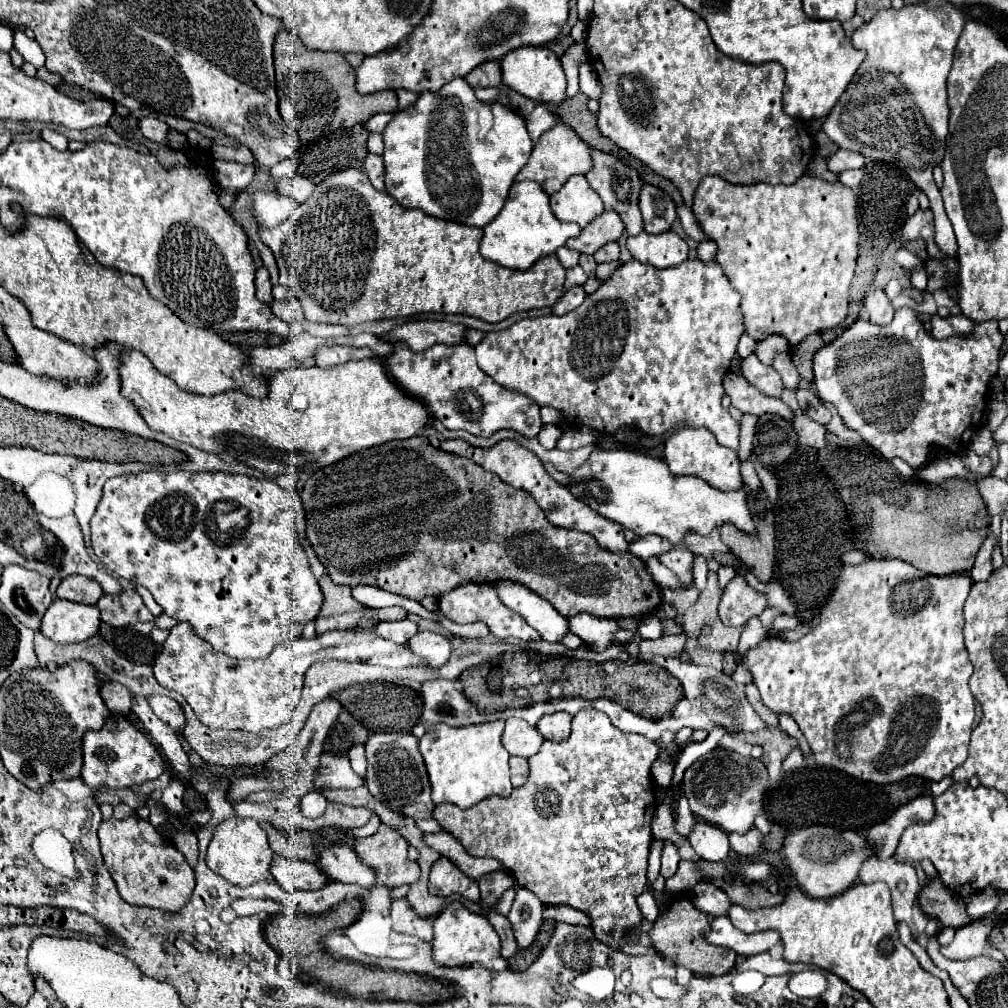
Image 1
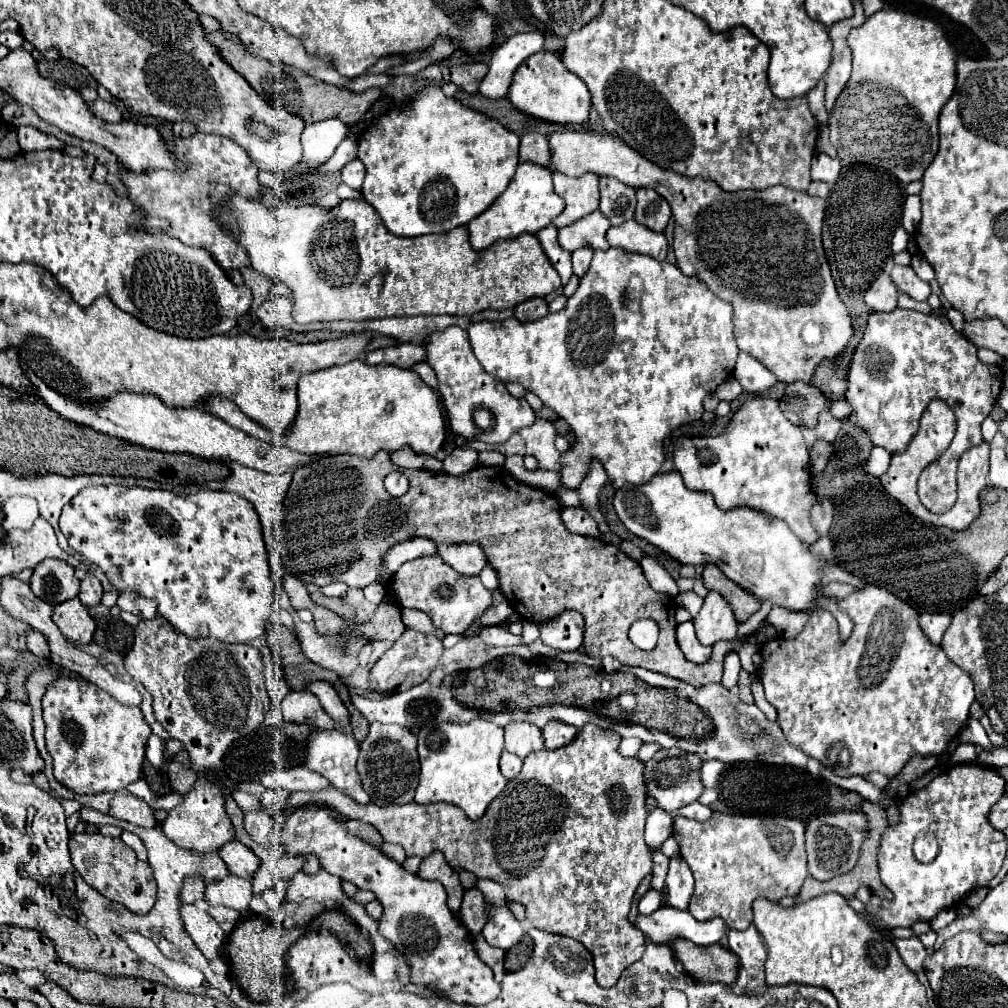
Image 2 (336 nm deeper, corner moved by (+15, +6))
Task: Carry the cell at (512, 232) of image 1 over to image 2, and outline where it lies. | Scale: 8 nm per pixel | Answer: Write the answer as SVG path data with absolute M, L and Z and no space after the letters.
M519 164L507 190L477 218L473 218L467 228L471 236L473 250L483 250L497 240L513 240L525 232L537 234L541 228L549 226L565 210L563 200L553 192L551 172L539 164Z

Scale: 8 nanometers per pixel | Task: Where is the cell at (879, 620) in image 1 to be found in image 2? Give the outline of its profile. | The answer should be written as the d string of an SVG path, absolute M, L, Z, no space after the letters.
M865 584L863 588L853 588L853 592L847 598L835 598L835 600L837 600L837 606L841 608L841 612L845 612L853 620L853 632L851 632L849 640L841 640L841 636L837 632L837 620L833 620L831 612L825 612L825 608L813 608L813 614L811 614L807 626L795 638L775 636L773 640L761 644L761 660L763 662L761 662L761 670L759 670L759 680L765 688L765 698L775 706L775 710L779 714L777 722L779 722L787 742L791 746L803 750L811 758L819 760L825 768L833 770L837 776L847 776L847 778L849 776L867 776L871 772L881 772L887 778L895 778L913 756L945 754L949 742L959 734L959 730L969 720L969 708L975 700L973 682L969 680L969 676L957 664L953 664L953 660L949 660L945 656L941 646L935 646L925 636L925 632L919 626L919 612L913 606L909 606L907 602L903 602L901 598L897 598L895 594L891 594L889 590L879 588L875 584Z

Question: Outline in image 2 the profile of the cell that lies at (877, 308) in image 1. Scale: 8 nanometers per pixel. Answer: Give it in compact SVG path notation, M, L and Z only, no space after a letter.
M883 270L883 274L877 276L877 280L871 282L869 288L865 288L863 300L873 312L875 310L889 312L897 306L897 286L893 284L893 280L889 278L889 274L885 270Z

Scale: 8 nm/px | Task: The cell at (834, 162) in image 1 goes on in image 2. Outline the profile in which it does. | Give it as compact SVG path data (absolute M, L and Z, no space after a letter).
M815 154L811 162L811 180L821 180L833 184L839 178L841 172L841 160L831 158L827 154Z

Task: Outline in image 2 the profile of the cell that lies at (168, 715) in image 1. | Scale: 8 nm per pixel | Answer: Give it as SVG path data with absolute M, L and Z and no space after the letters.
M31 630L31 632L27 634L27 646L29 646L29 650L31 650L35 656L51 660L51 650L49 650L49 644L47 644L47 640L45 640L45 636L43 636L41 632Z

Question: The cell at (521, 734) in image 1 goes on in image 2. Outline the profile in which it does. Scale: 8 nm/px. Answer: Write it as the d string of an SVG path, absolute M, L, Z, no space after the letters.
M513 722L505 726L505 750L525 758L531 752L543 750L541 730L529 722Z

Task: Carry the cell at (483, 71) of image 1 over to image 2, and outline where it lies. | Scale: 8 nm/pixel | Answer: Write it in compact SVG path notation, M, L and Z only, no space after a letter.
M485 62L457 64L457 66L451 66L451 82L457 84L459 88L463 88L465 92L473 94L473 92L477 92L477 86L483 80L483 76L487 74L487 70L489 70L489 66Z

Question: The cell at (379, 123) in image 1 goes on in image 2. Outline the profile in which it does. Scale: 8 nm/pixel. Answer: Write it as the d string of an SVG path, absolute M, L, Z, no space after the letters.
M327 118L321 122L313 122L305 126L301 144L303 144L303 162L301 166L311 168L311 172L327 162L335 148L347 134L347 126L337 118Z

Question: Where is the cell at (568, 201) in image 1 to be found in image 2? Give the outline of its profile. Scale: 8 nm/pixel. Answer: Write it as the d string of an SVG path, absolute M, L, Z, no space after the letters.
M561 172L553 174L555 192L565 200L565 210L553 220L553 226L563 228L575 220L591 214L599 206L599 178L595 174L583 174L579 178L563 176Z

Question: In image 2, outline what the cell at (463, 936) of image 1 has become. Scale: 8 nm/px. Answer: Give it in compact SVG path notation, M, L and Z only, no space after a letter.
M327 806L297 808L287 816L273 846L283 844L289 854L315 854L323 870L353 882L361 890L371 890L383 904L379 930L407 956L415 984L435 984L453 1002L479 1006L495 1000L499 996L499 984L493 980L491 968L475 954L469 930L447 908L445 888L433 880L421 880L417 874L409 874L375 846L345 832L342 822Z

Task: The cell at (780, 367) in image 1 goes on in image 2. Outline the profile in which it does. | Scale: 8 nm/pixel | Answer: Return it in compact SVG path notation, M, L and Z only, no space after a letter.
M827 398L829 400L829 412L835 416L835 418L845 418L851 410L847 408L847 402L841 398L841 400L837 400L837 398Z

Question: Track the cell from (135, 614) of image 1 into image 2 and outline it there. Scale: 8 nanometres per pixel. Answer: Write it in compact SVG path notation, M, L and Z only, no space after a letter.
M85 574L81 580L81 592L79 592L79 600L85 608L93 608L99 606L103 598L103 586L101 582L93 576L93 574Z

